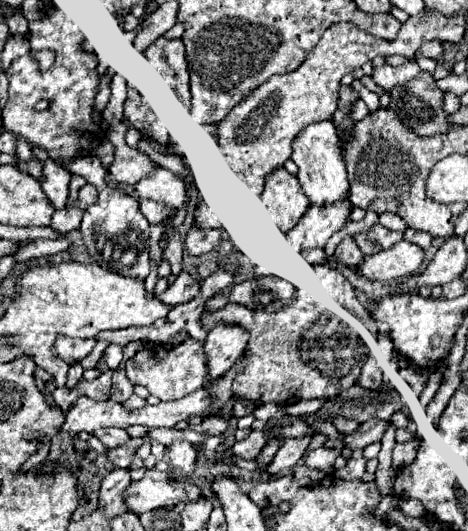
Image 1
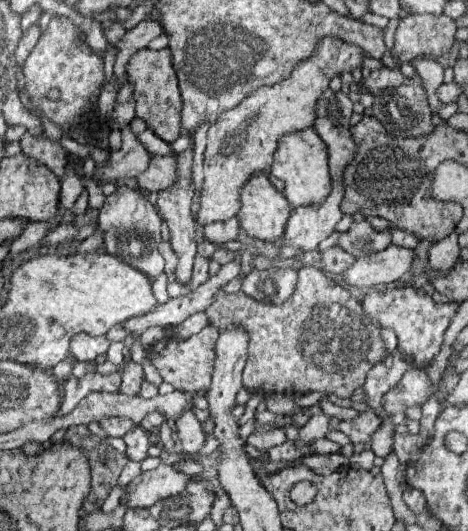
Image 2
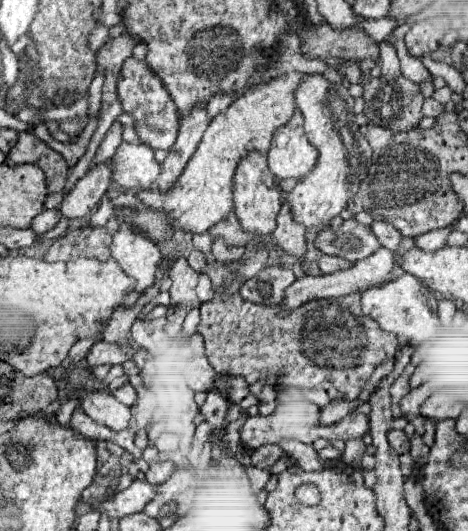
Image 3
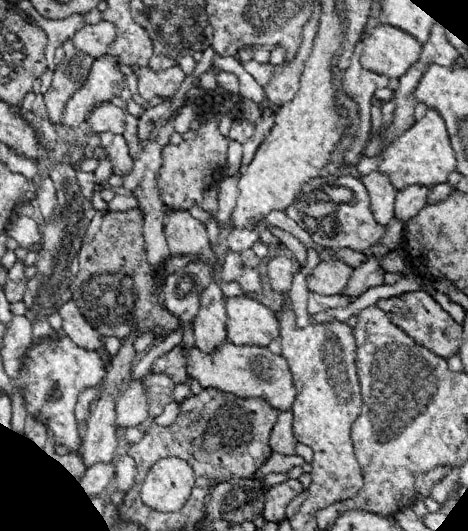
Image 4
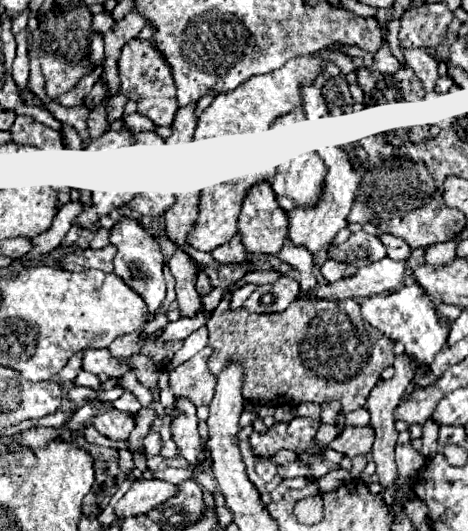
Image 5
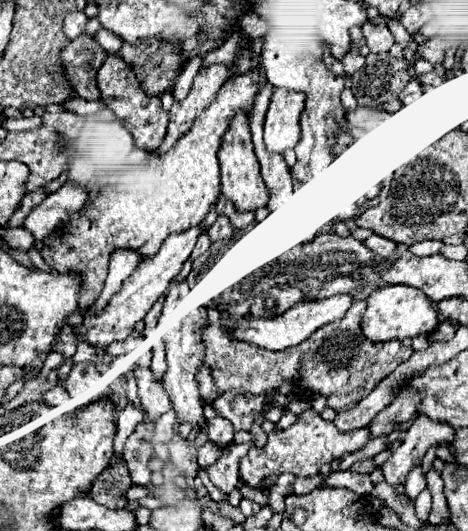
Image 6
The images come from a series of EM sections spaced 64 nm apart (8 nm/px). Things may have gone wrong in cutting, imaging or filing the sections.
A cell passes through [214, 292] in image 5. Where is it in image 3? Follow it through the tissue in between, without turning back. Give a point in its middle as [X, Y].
[204, 290]

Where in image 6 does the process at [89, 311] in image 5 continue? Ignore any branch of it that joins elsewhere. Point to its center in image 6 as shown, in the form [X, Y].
[13, 316]

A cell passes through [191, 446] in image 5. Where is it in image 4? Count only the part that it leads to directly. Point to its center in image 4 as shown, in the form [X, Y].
[108, 118]

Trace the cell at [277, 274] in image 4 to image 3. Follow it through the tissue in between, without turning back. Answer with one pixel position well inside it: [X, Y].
[230, 230]

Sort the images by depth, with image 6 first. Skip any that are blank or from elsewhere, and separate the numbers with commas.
6, 3, 5, 2, 1, 4

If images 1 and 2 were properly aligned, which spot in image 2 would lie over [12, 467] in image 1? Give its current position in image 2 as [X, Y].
[23, 458]

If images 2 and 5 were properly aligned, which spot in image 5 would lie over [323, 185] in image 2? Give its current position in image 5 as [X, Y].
[326, 199]

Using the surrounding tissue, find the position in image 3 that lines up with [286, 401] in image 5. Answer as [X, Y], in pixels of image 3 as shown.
[284, 389]

